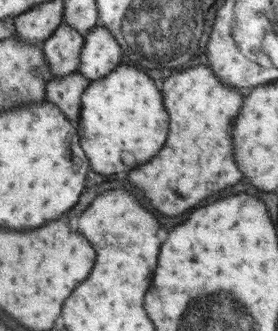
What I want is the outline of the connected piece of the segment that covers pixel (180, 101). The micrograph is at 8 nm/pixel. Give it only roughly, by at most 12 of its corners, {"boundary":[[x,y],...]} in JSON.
{"boundary":[[210,65],[163,83],[169,145],[129,181],[175,217],[243,179]]}

